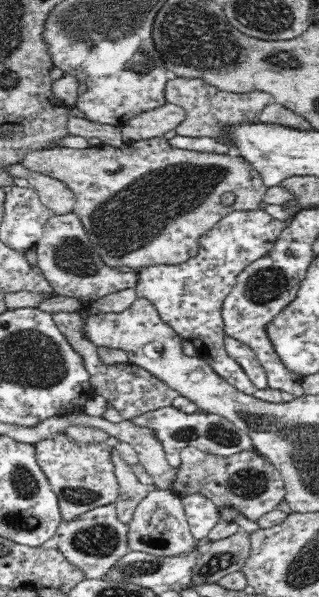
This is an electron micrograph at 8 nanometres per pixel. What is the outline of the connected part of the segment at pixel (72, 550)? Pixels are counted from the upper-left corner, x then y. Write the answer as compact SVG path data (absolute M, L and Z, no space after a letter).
M111 503L84 512L73 520L63 520L56 534L42 548L59 549L85 573L85 579L103 579L117 560L130 551L128 533L127 523L117 519L117 507Z

